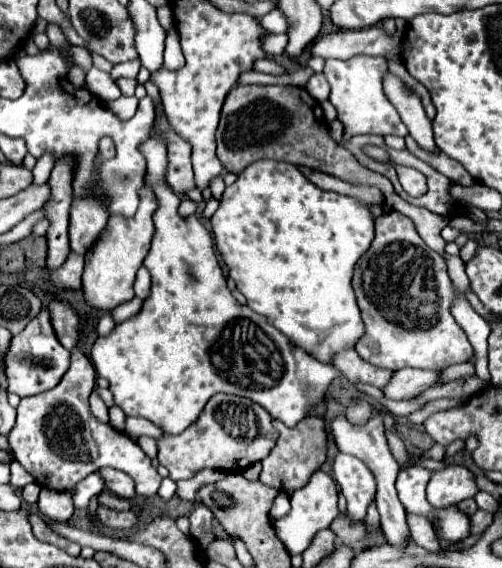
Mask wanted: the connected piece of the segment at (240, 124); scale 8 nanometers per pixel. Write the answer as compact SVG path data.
M250 84L250 86L236 86L226 96L226 102L222 106L220 114L220 126L216 132L218 142L218 158L224 164L228 172L242 172L248 164L262 160L262 158L274 158L280 162L290 162L296 166L308 166L314 170L320 170L324 174L332 174L344 182L350 184L368 184L382 190L388 208L402 212L408 216L420 238L438 254L444 256L446 242L442 240L442 228L450 222L444 216L438 216L434 212L428 212L426 208L408 204L402 200L394 188L392 182L386 180L386 176L368 170L362 166L344 146L336 144L332 138L326 138L328 126L324 122L322 108L312 96L298 86L262 86L262 84Z

